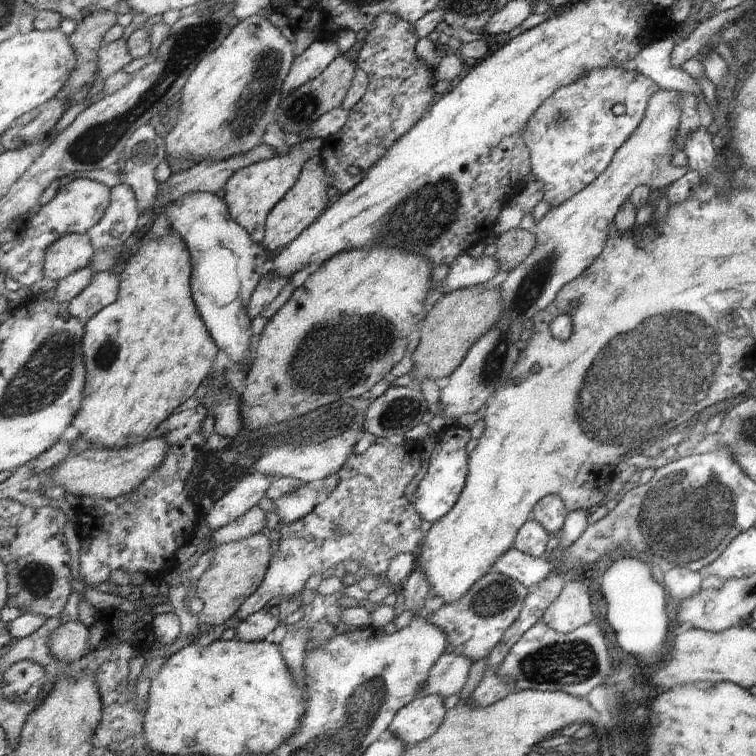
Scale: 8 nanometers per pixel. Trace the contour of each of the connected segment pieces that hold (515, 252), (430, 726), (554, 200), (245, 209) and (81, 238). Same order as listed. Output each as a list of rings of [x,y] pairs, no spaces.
[[[517,228],[496,236],[496,255],[499,272],[511,272],[531,256],[537,247],[537,236],[533,230]]]
[[[429,694],[413,700],[397,712],[389,733],[399,736],[403,742],[413,746],[431,739],[444,724],[448,709],[441,694]]]
[[[601,66],[585,74],[581,80],[559,88],[537,108],[537,112],[531,116],[527,124],[527,130],[523,134],[523,140],[527,144],[532,160],[532,174],[535,181],[543,182],[543,200],[551,204],[551,208],[557,208],[571,200],[573,196],[580,194],[604,175],[612,164],[616,153],[629,141],[633,132],[639,127],[644,118],[645,108],[649,100],[657,92],[657,86],[640,74],[636,69],[621,66]]]
[[[309,139],[306,142],[297,143],[292,146],[293,150],[289,154],[277,155],[269,160],[243,168],[227,182],[224,202],[233,220],[249,232],[255,243],[262,245],[266,236],[266,221],[269,214],[296,187],[304,164],[312,157],[320,156],[323,146],[322,139]]]
[[[87,233],[58,238],[45,253],[46,278],[60,281],[77,270],[87,268],[93,260],[94,250]]]

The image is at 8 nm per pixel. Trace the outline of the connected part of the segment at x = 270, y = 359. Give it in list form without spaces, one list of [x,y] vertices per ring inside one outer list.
[[[385,246],[353,248],[314,268],[310,278],[269,319],[256,340],[250,374],[246,377],[247,383],[241,395],[244,428],[254,432],[277,422],[304,416],[336,401],[357,399],[377,382],[387,379],[391,370],[409,352],[412,342],[409,336],[429,314],[430,307],[425,306],[425,300],[430,294],[432,269],[425,256]]]

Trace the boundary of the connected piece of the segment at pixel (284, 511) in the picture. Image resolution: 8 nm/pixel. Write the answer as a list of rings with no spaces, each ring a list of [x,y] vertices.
[[[301,486],[299,490],[275,500],[274,513],[279,516],[281,525],[292,524],[311,514],[322,501],[320,497],[309,486]]]

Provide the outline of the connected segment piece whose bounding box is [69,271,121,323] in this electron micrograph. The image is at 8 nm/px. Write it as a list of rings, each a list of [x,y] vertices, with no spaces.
[[[105,271],[93,276],[91,284],[69,304],[69,313],[73,318],[86,323],[93,316],[113,305],[119,297],[120,274]]]

